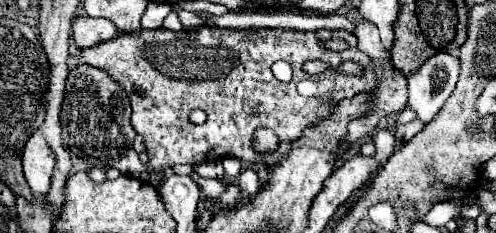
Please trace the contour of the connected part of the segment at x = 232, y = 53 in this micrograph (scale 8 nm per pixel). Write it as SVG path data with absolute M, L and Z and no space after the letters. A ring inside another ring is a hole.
M198 27L184 31L138 31L120 33L116 39L104 41L89 49L78 51L83 62L104 69L110 73L132 97L132 125L138 135L144 137L148 167L162 175L164 169L178 163L204 163L224 157L236 157L248 163L262 161L272 167L290 153L290 143L302 135L304 127L324 119L334 101L354 97L362 91L370 91L376 85L374 71L368 67L370 57L366 57L356 47L356 37L346 31L318 31L318 33L298 33L280 29L218 29L218 27ZM328 39L342 39L348 43L344 51L330 51L324 45ZM284 59L292 63L294 77L290 83L280 83L272 75L272 63ZM306 61L324 61L328 69L320 75L304 73ZM346 61L362 65L362 75L342 75L338 67ZM302 79L334 81L334 89L328 101L322 97L304 97L298 93L298 83ZM194 109L206 111L208 119L204 125L194 125L190 113ZM258 129L272 129L280 137L280 147L276 151L256 153L252 149L252 137Z

